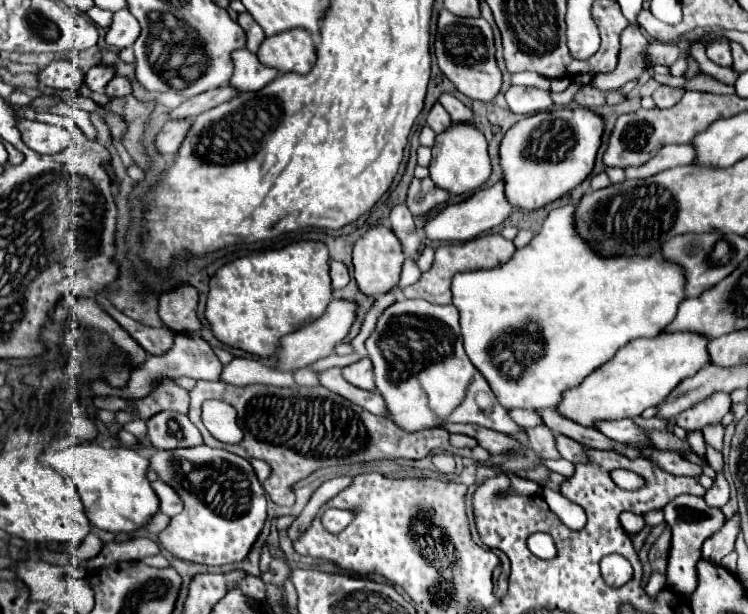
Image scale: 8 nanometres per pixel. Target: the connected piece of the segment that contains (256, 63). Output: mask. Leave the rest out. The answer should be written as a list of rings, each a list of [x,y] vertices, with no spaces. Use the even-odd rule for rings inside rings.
[[[240,48],[232,52],[234,60],[234,74],[230,78],[230,84],[236,86],[240,92],[252,92],[264,88],[272,78],[278,76],[276,68],[264,66],[256,54],[252,54],[248,48]]]

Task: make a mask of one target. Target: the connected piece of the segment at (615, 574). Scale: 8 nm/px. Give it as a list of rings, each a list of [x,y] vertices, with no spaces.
[[[620,554],[606,556],[600,562],[600,568],[602,568],[604,582],[608,586],[622,586],[622,584],[626,584],[632,578],[632,566],[630,566],[630,562],[624,556],[620,556]]]

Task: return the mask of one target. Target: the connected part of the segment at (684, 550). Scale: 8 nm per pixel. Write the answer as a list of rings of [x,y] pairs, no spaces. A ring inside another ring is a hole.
[[[682,494],[672,502],[668,502],[664,506],[664,514],[666,514],[666,524],[672,530],[668,568],[666,568],[666,586],[676,590],[682,596],[688,596],[692,594],[692,588],[696,588],[698,584],[696,565],[700,560],[700,546],[704,540],[708,540],[726,524],[726,516],[722,514],[720,508],[708,506],[702,496],[692,496],[692,494]]]

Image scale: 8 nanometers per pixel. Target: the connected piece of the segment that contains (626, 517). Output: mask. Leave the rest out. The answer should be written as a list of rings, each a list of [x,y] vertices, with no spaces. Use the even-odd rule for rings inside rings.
[[[622,512],[619,521],[622,528],[629,534],[636,534],[645,526],[643,517],[634,514],[634,512]]]

